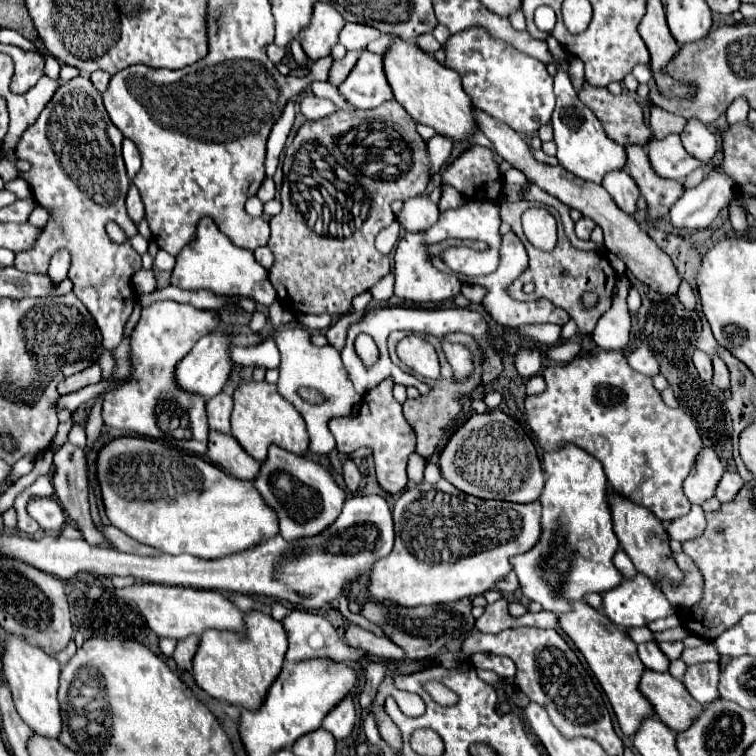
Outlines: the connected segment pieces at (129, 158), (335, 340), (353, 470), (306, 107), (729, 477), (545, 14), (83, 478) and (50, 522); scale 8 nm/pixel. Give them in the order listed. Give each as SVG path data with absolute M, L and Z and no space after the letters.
M123 139L123 159L125 159L125 167L127 167L127 173L129 173L129 179L133 179L133 175L141 167L141 155L139 155L137 145L131 139Z
M353 311L353 313L347 313L347 315L339 317L339 319L329 327L329 331L327 331L327 339L329 339L329 343L331 343L337 351L341 351L343 345L345 345L347 329L349 329L353 323L361 321L363 315L365 315L365 311Z
M349 459L343 461L343 477L345 477L345 485L349 491L357 493L359 491L359 483L361 483L361 473L357 469L357 465Z
M307 93L303 99L301 99L301 111L307 119L321 119L321 117L327 117L331 113L337 111L337 105L333 101L327 101L327 99L317 99L313 93Z
M727 471L723 475L723 479L719 481L719 487L715 491L715 497L721 501L721 503L729 503L737 497L739 489L743 487L743 479L735 473L735 471Z
M539 7L535 11L535 25L541 29L541 31L547 31L551 33L553 27L555 27L555 11L551 7Z
M65 443L53 459L55 471L53 471L53 487L57 493L59 503L69 513L69 517L77 523L77 529L83 533L83 539L89 545L105 545L105 537L97 531L91 515L89 515L89 501L87 501L87 463L85 463L85 451L73 443Z
M33 497L27 503L27 513L41 525L43 531L49 531L49 533L59 533L59 529L65 523L61 507L57 505L57 501L49 497Z

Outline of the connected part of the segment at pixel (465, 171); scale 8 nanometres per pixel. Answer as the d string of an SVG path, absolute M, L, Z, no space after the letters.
M479 145L455 159L441 175L441 181L469 199L499 199L503 195L499 165L495 165L493 153Z

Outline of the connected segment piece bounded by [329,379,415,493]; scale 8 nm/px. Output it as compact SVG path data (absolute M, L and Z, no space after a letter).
M385 379L373 391L363 395L357 417L335 417L329 429L337 441L337 451L349 455L359 447L369 447L373 451L376 479L387 493L399 493L407 485L407 461L415 451L415 431L403 417L401 403L393 397L393 381Z

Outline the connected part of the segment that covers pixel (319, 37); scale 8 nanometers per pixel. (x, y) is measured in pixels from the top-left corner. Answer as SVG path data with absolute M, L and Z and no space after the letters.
M315 3L311 25L299 33L299 41L307 57L311 61L317 61L331 55L331 49L337 45L343 25L345 19L335 7L327 3Z

